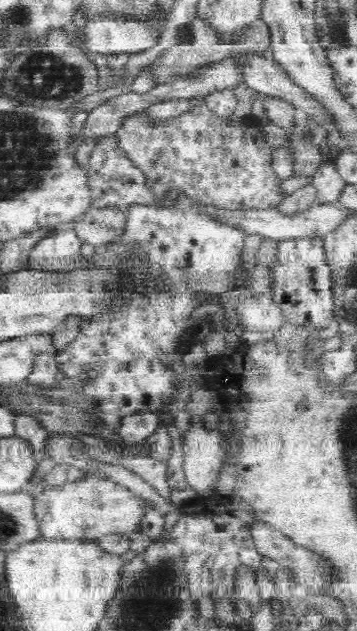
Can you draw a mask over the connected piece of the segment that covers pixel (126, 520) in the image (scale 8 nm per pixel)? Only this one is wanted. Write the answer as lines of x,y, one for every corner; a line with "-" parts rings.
88,475
82,480
69,482
59,487
44,488
40,495
35,497
33,515
41,537
46,539
72,539
73,537
86,537
99,540
102,536
111,533
122,533
130,536
139,532
140,522
145,512
146,503
140,498
133,496
128,489
116,484
113,480

